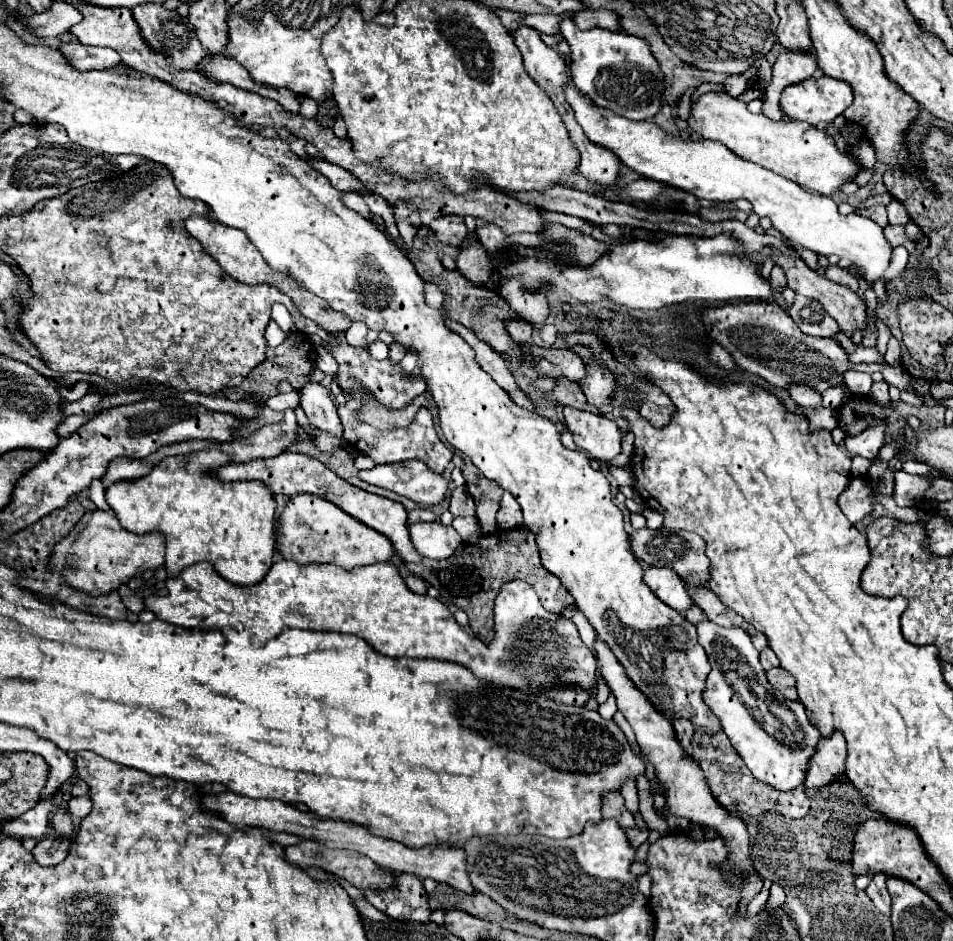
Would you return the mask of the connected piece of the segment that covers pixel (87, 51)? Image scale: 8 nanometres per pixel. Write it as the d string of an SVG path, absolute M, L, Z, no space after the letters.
M79 41L75 43L61 43L61 53L65 59L75 65L77 71L91 71L91 69L105 69L107 67L107 55L95 55L93 47L87 47Z

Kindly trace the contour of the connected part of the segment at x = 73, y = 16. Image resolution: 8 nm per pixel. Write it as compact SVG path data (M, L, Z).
M53 1L53 5L43 11L35 13L31 17L19 17L37 37L59 37L67 33L73 25L77 25L83 15L81 11L67 3L67 1Z

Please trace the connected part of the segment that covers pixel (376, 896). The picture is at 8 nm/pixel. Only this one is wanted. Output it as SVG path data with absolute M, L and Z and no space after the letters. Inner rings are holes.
M409 873L397 875L397 887L387 891L365 889L367 901L397 921L429 923L433 911L429 907L429 895L423 889L423 881Z

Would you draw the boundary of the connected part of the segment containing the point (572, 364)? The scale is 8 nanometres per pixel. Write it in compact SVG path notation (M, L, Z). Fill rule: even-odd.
M531 347L531 353L537 357L539 369L545 377L569 377L569 379L583 379L587 367L583 359L571 349L537 349Z

